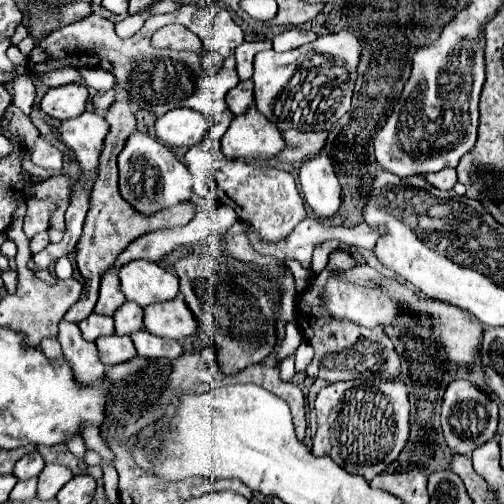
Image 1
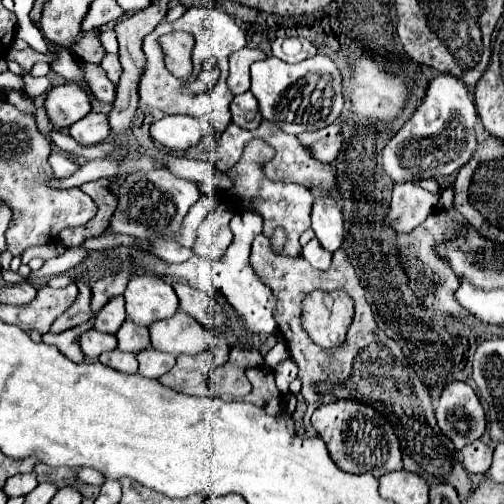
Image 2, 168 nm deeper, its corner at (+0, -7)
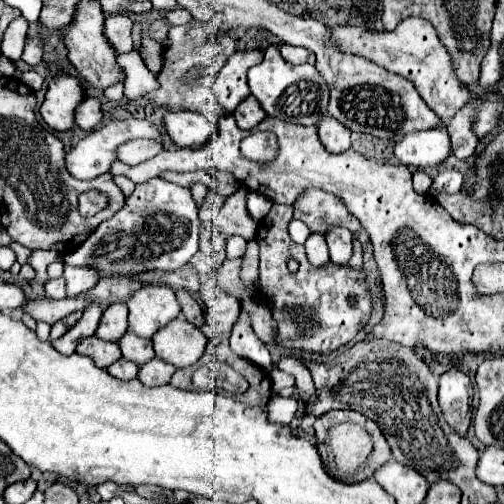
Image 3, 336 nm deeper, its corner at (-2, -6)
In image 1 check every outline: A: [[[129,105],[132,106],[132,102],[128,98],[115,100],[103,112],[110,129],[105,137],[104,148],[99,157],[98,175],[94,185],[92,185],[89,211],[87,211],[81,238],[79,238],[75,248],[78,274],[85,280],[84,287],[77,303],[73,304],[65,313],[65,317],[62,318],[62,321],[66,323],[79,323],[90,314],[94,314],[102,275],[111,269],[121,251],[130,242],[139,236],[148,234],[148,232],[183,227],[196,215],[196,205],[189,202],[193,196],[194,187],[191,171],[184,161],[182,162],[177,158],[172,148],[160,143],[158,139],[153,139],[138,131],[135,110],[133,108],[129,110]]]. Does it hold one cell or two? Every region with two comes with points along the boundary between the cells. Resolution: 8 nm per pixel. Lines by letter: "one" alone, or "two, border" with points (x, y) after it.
A: two, border (137, 131), (125, 141), (117, 157), (120, 195), (134, 210), (146, 215), (188, 201)

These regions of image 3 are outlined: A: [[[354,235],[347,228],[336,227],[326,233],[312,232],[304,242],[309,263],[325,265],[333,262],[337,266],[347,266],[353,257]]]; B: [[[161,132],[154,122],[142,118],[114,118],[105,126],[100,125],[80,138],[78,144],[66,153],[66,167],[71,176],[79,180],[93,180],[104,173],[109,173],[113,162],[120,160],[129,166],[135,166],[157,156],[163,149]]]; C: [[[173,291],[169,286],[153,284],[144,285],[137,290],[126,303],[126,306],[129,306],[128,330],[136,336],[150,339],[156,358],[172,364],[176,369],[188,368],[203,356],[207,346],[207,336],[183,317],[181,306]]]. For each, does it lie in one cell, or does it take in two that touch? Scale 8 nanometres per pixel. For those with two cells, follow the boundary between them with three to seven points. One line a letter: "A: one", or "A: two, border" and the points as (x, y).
A: two, border (326, 233), (325, 240), (330, 261)
B: two, border (160, 143), (149, 138), (129, 139), (116, 150), (118, 158)
C: two, border (181, 315), (176, 316), (161, 327), (152, 336), (152, 339)

